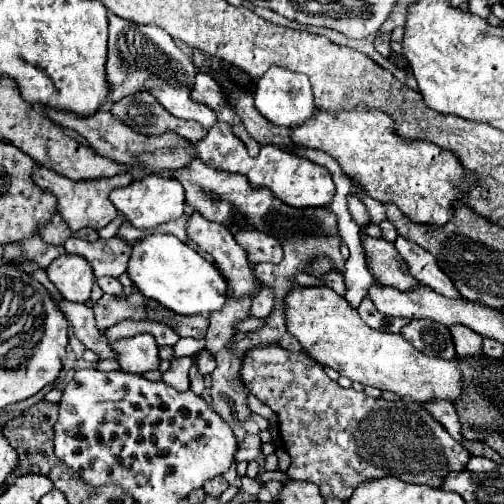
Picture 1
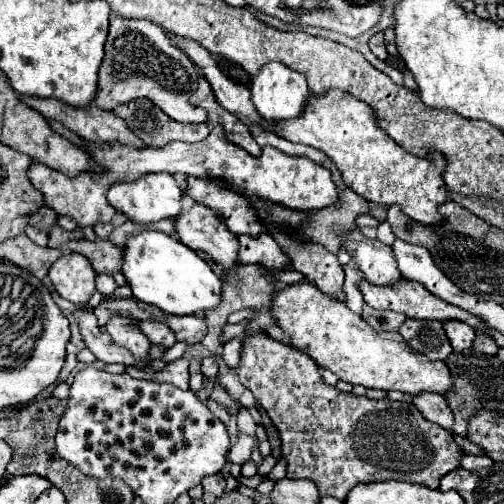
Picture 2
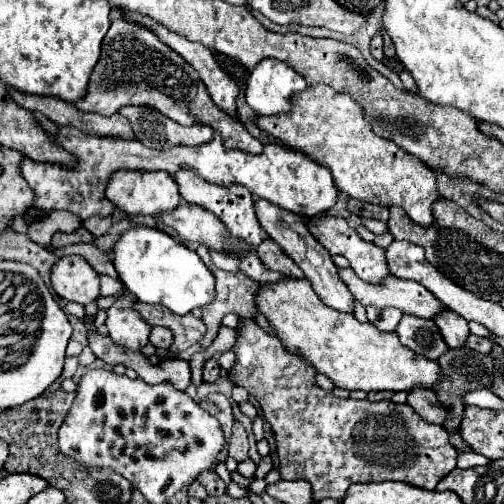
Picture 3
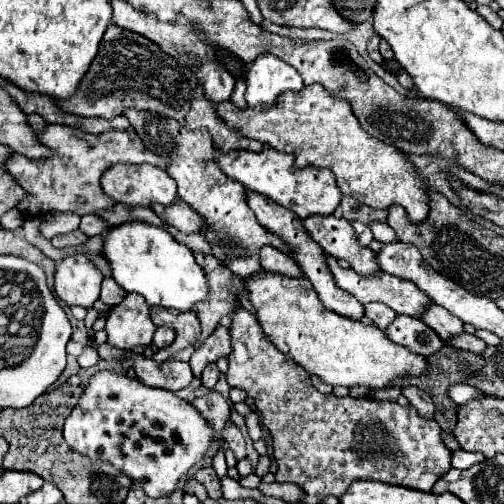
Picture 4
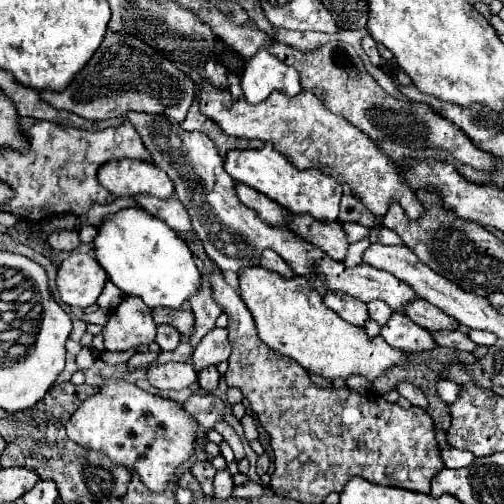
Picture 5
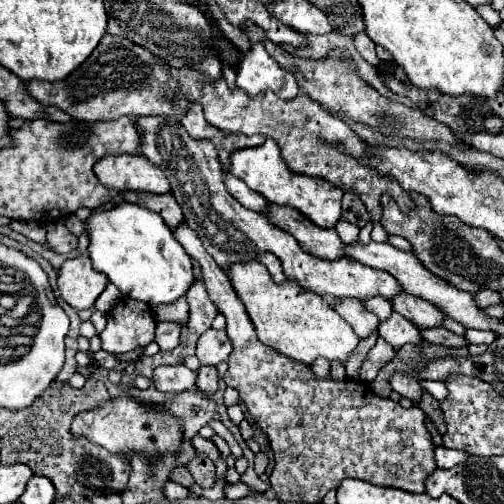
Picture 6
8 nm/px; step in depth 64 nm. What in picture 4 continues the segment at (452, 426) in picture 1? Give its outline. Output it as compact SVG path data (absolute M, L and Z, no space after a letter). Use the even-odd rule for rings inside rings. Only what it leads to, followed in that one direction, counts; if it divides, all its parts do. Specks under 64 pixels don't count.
M404 386L402 394L408 398L408 402L418 410L420 416L432 420L436 416L436 404L432 402L432 398L428 396L428 392L416 388L416 386Z

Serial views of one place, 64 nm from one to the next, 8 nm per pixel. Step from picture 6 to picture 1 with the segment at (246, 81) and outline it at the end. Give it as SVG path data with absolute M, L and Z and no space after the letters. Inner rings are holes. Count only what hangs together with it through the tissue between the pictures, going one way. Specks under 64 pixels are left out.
M270 68L256 82L254 104L268 122L272 122L276 126L286 126L286 128L298 128L298 126L306 124L310 118L314 118L314 114L316 114L312 86L310 86L308 78L304 74L296 74L296 72L290 72L284 68Z

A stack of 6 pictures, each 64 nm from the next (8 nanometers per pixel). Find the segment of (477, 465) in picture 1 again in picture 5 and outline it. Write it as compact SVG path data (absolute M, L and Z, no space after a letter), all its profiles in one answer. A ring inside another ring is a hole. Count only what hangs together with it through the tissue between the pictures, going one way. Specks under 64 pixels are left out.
M456 448L442 450L442 460L444 460L446 468L466 468L474 462L474 458L476 456L472 452L466 452L466 450L456 450Z

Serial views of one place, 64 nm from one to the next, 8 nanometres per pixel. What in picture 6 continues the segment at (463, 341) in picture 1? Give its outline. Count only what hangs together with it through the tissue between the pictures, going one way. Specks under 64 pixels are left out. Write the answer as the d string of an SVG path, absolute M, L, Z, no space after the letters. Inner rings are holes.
M402 292L400 296L396 296L396 300L392 300L392 306L396 312L412 320L418 328L442 326L446 318L434 304L428 304L426 300L420 300L408 292Z

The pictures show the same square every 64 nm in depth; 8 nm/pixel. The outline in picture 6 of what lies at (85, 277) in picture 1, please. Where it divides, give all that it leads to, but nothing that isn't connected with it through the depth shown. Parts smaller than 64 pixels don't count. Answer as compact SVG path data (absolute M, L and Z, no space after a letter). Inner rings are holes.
M88 254L64 260L58 270L58 292L76 310L90 308L104 292L108 278L94 270Z

